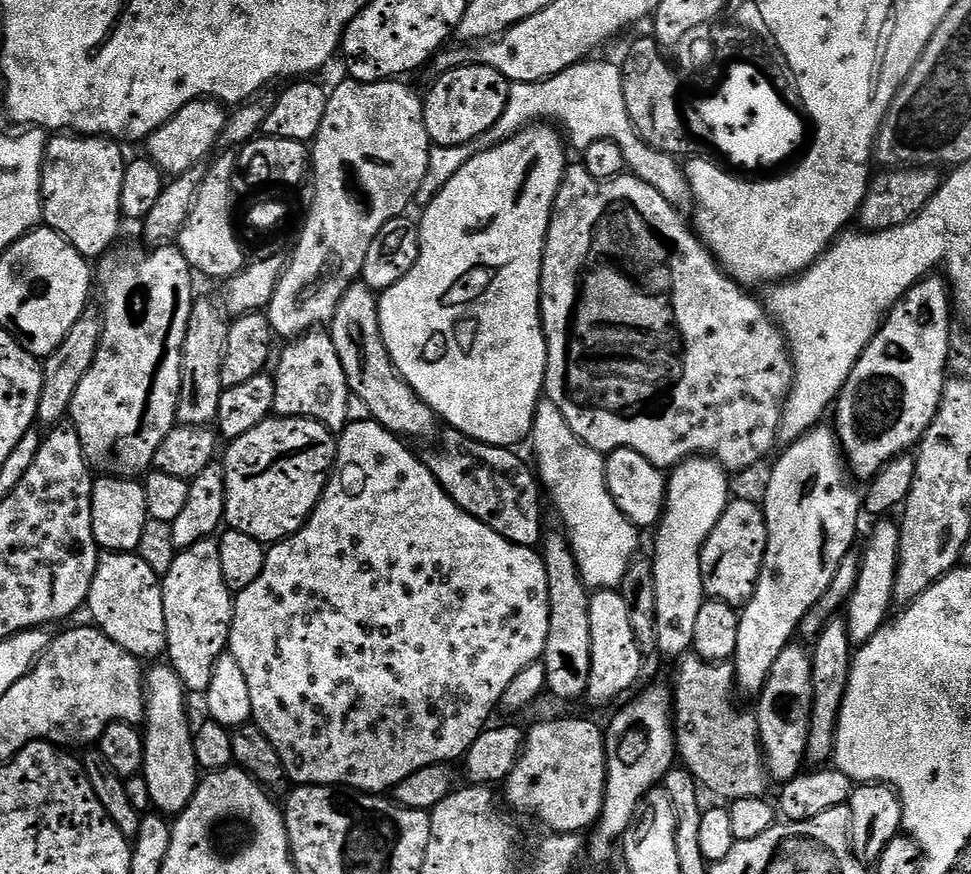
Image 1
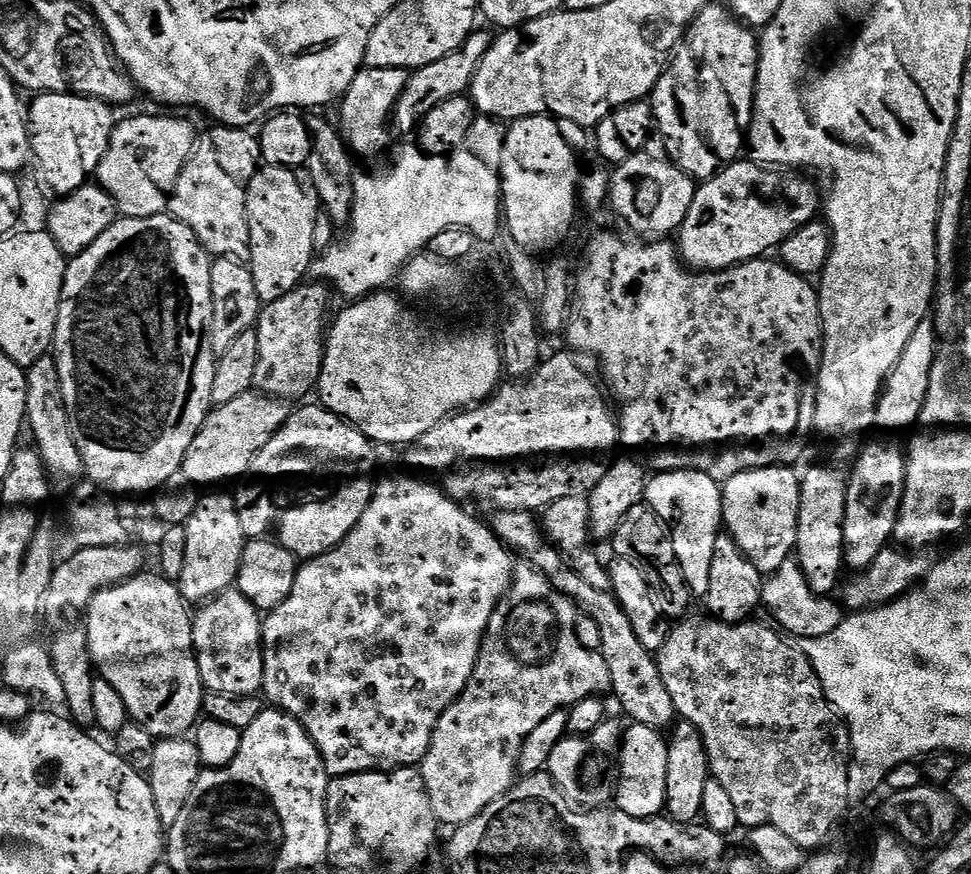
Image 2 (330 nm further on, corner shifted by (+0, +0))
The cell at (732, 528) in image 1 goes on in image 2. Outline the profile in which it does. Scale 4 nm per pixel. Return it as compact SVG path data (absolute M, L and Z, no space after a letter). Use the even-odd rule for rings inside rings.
M788 466L774 468L755 468L749 472L734 474L734 478L723 481L722 495L724 498L723 527L727 535L742 550L742 554L761 574L776 572L796 551L796 535L798 534L798 506L800 505L801 477L792 473Z

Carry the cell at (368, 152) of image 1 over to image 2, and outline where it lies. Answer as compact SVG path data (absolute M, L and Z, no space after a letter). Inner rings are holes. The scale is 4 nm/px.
M365 66L360 69L360 72L354 78L354 82L350 82L350 86L345 90L338 104L338 107L340 107L338 127L344 137L345 144L348 145L349 149L351 149L357 157L376 156L379 152L387 150L388 128L390 132L392 112L396 109L396 103L402 94L402 90L406 86L409 75L409 69L406 68L370 68Z

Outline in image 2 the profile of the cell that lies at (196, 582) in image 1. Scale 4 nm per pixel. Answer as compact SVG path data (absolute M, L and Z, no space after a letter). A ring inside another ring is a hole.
M223 491L213 492L216 492L213 496L201 495L194 514L183 525L186 530L186 566L182 566L178 587L188 602L207 602L219 592L231 589L242 562L246 537L238 518L236 501L231 495L223 496L220 493Z

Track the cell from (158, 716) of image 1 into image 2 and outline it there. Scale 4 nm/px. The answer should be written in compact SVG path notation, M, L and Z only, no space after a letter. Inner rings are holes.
M159 574L148 575L104 588L88 603L88 649L99 679L110 682L122 694L122 702L126 702L128 715L135 723L157 738L180 738L195 729L204 710L206 689L192 647L194 616L191 611L188 613L189 605L173 581Z

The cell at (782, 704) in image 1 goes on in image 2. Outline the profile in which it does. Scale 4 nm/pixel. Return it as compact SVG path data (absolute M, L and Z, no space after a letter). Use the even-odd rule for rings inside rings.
M820 464L808 473L803 473L800 482L800 505L798 506L798 534L794 559L799 564L810 590L817 597L831 597L832 591L842 584L840 571L845 571L844 539L842 526L846 518L846 490L848 481L845 473L835 472Z

